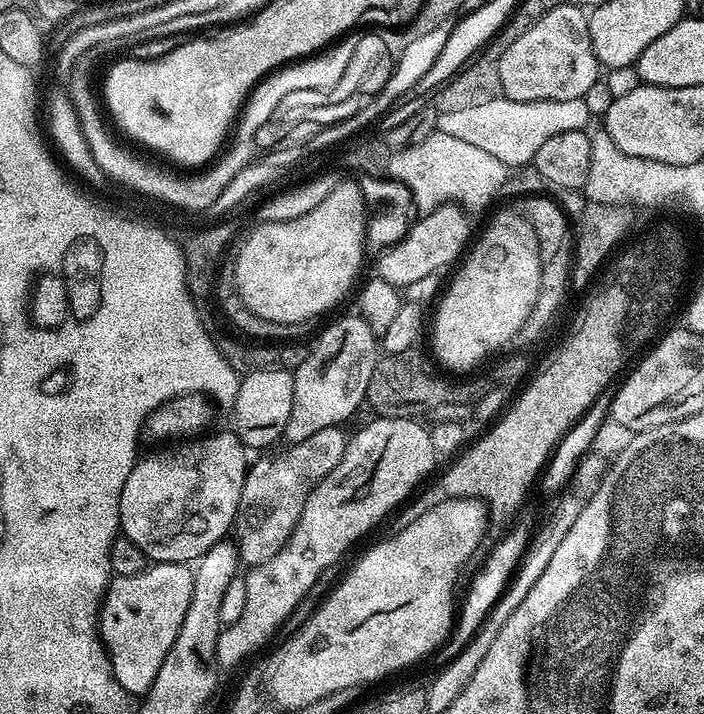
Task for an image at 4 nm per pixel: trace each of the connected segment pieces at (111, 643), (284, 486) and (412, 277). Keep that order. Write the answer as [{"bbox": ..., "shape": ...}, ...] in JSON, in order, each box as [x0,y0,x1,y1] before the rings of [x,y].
[{"bbox":[98,562,194,698],"shape":[[[156,562],[133,576],[113,575],[109,579],[98,617],[100,641],[108,651],[112,677],[127,695],[140,698],[154,686],[154,678],[158,678],[158,670],[162,670],[162,662],[186,622],[190,594],[194,594],[194,571],[188,564]]]},{"bbox":[234,426,349,565],"shape":[[[340,426],[323,428],[318,430],[318,434],[310,434],[310,438],[302,442],[288,444],[285,452],[272,457],[264,456],[257,464],[255,461],[249,467],[246,494],[240,498],[234,525],[234,543],[240,549],[240,559],[245,565],[264,564],[288,545],[292,531],[299,526],[309,494],[316,489],[318,482],[322,482],[322,478],[326,478],[326,474],[330,474],[330,470],[334,470],[334,466],[338,466],[338,462],[342,462],[342,454],[349,442],[349,437],[346,432],[344,436],[344,431],[345,429]]]},{"bbox":[375,202,473,290],"shape":[[[453,202],[420,216],[398,243],[380,253],[375,261],[375,275],[398,289],[407,290],[414,282],[426,278],[426,274],[443,273],[444,268],[448,267],[451,269],[465,255],[473,239],[472,224],[468,221],[467,214],[469,215],[459,203]]]}]

